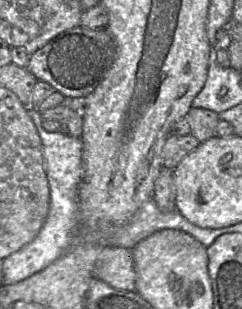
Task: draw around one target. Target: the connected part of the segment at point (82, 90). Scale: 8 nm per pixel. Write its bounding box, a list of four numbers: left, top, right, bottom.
[27,25,117,98]

